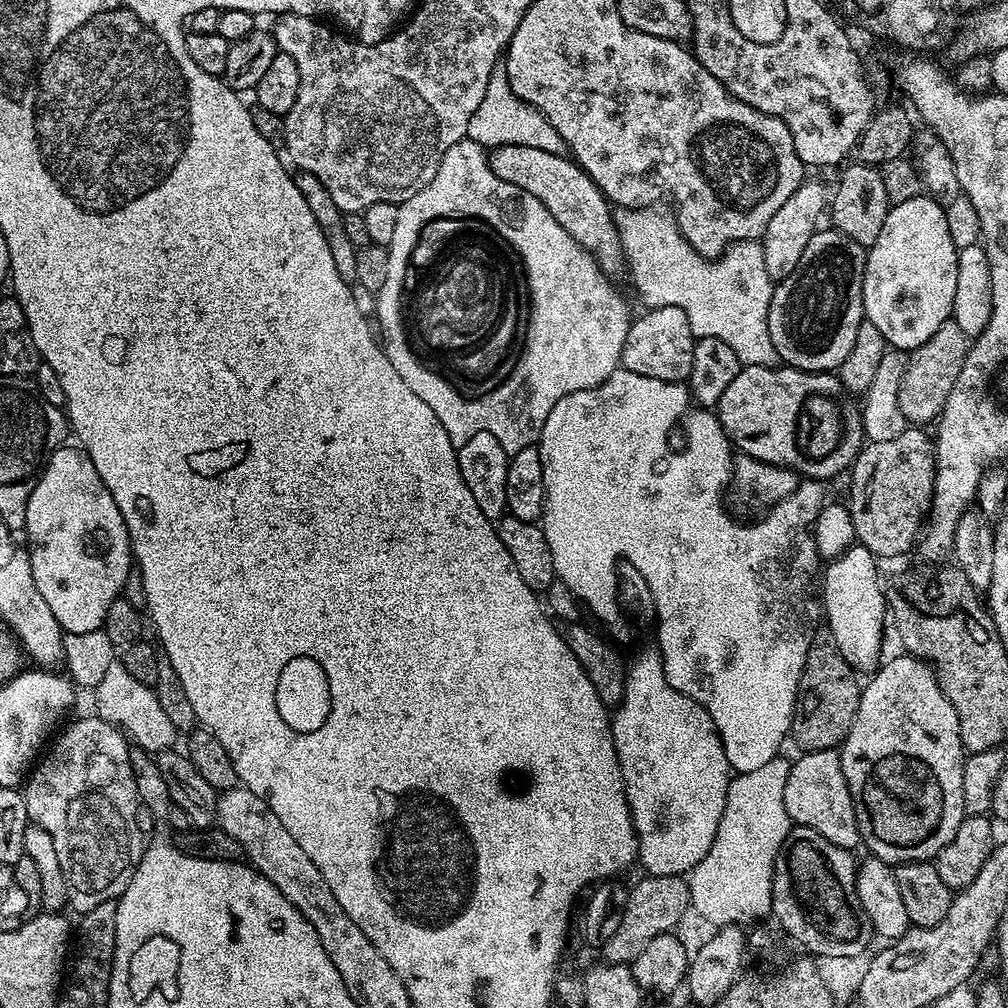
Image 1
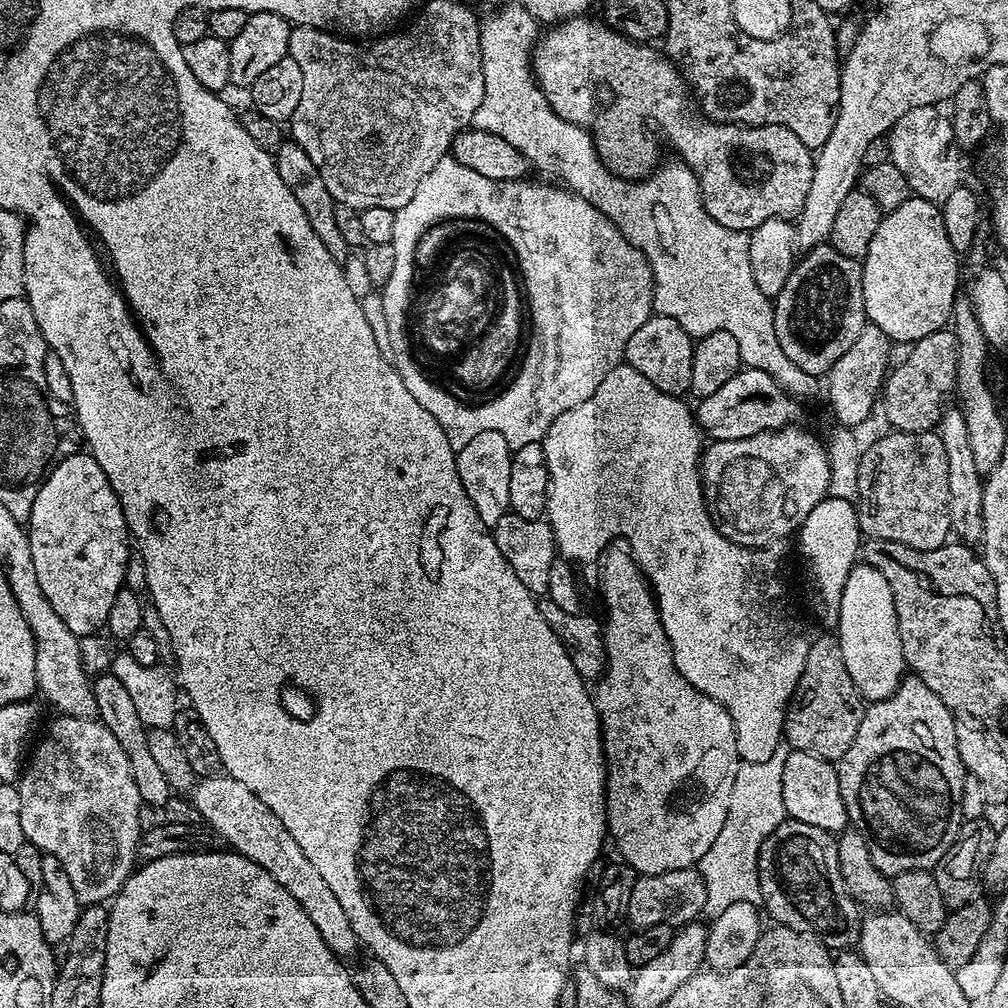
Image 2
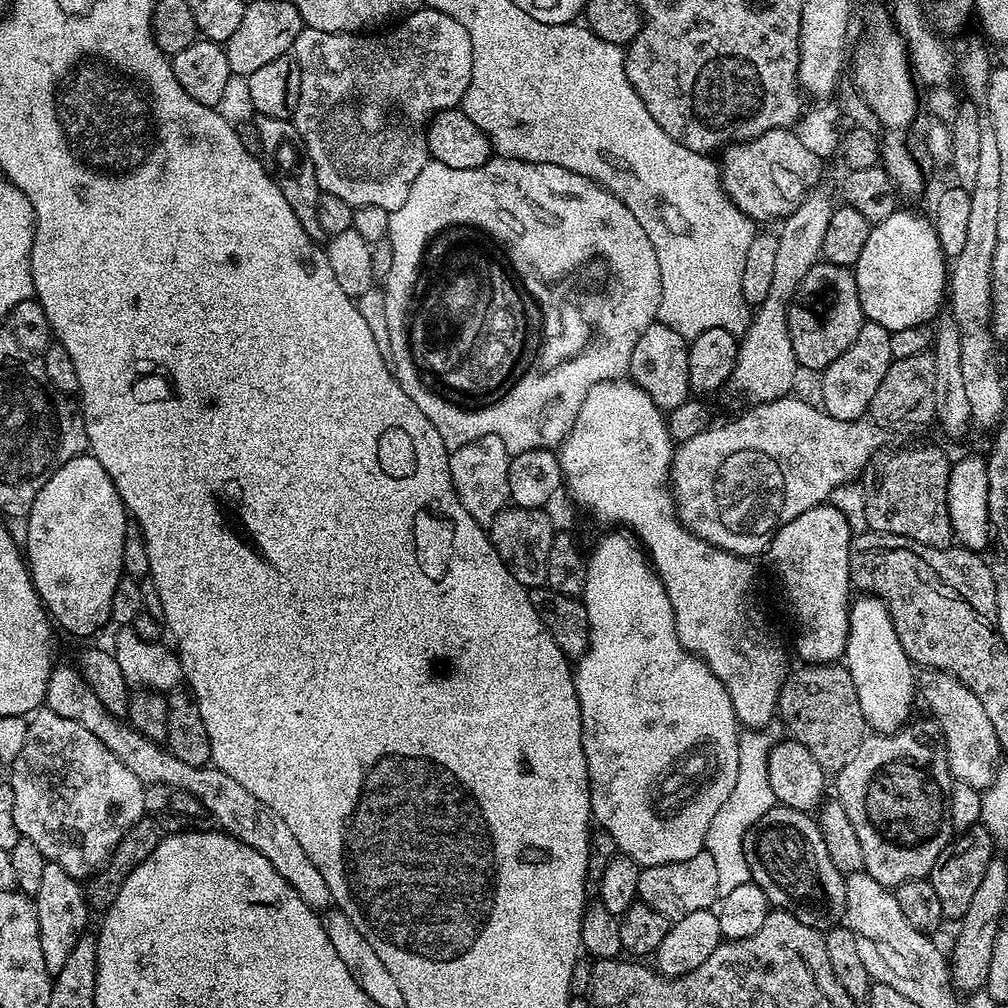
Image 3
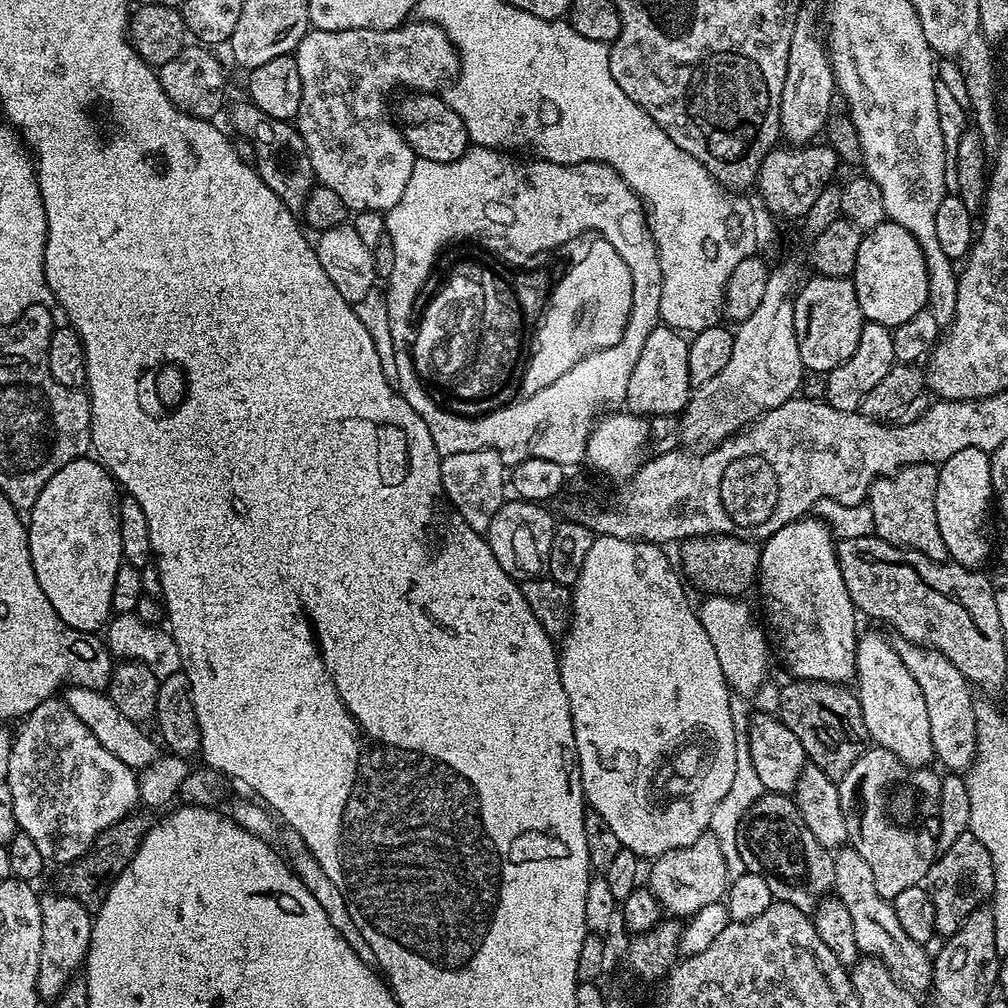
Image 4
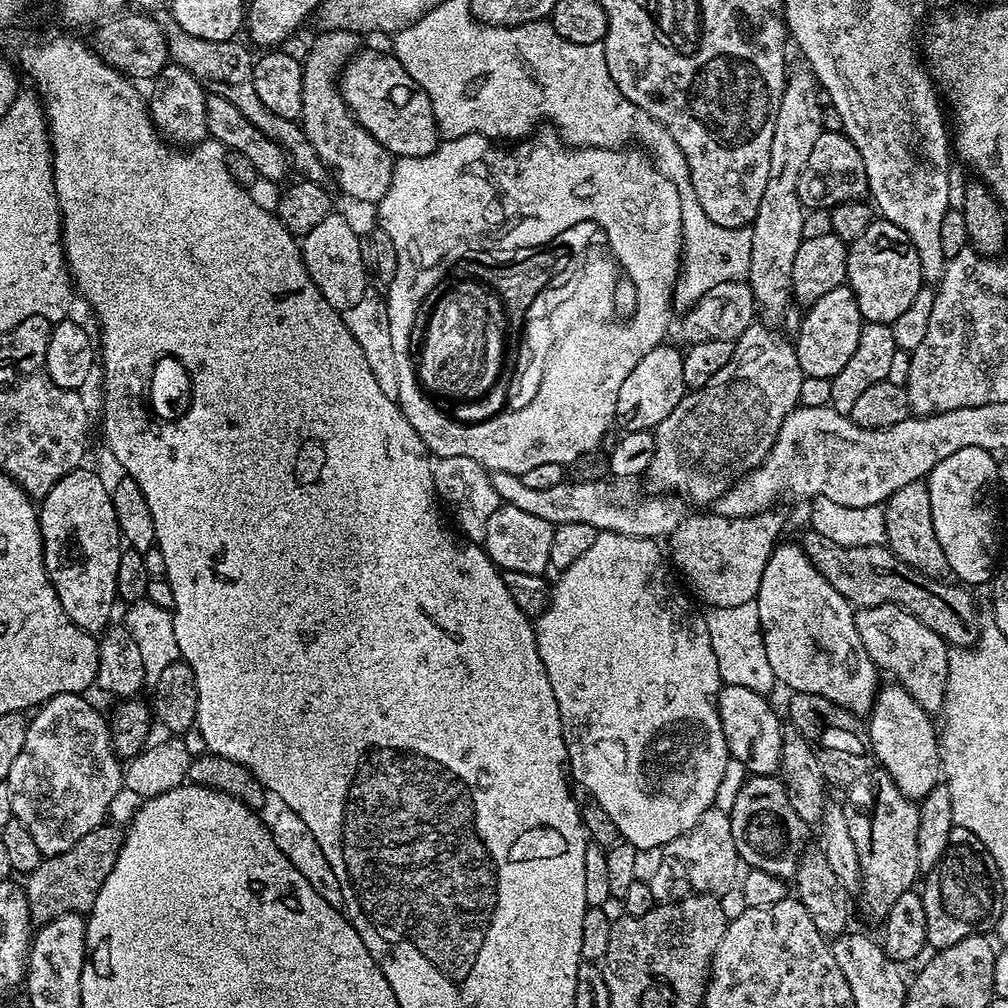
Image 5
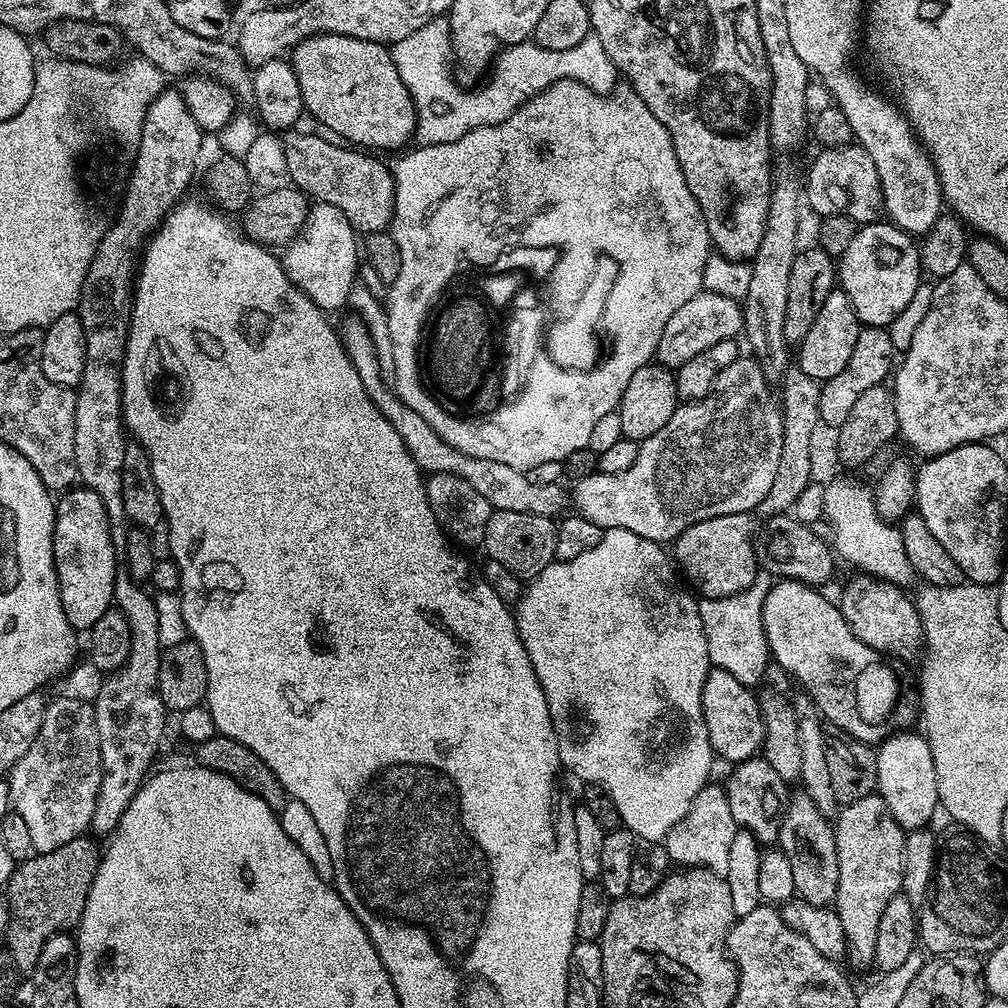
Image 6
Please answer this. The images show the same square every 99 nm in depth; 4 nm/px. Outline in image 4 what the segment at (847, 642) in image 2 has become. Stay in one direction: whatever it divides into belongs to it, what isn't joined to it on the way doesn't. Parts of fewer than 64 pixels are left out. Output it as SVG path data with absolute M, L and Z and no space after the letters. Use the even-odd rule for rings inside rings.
M868 632L859 637L856 642L856 674L854 688L860 697L862 718L873 745L890 750L909 768L922 768L931 765L934 760L932 743L930 742L930 718L926 715L926 698L922 694L922 686L914 682L910 670L898 658L895 647L887 644L876 632Z

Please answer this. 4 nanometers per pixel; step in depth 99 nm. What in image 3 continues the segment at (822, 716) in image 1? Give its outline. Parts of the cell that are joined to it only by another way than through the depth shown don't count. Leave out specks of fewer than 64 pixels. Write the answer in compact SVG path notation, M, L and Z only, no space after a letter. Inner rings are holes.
M843 663L831 664L804 664L800 668L793 667L784 678L784 685L780 691L778 701L778 720L784 723L784 728L791 739L797 740L822 766L825 774L835 774L850 762L854 750L864 741L869 731L868 723L864 720L862 706L858 706L858 690L854 690L854 678Z

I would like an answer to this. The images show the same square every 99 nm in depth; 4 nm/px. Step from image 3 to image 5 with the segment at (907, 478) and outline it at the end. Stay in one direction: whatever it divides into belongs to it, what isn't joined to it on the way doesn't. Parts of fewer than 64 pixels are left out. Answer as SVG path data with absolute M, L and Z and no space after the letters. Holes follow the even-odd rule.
M924 480L910 482L910 486L902 486L902 490L894 490L890 498L884 501L884 517L886 518L886 544L892 549L906 566L918 570L935 580L943 580L949 575L946 553L938 542L938 534L934 534L934 518L930 514L930 490Z

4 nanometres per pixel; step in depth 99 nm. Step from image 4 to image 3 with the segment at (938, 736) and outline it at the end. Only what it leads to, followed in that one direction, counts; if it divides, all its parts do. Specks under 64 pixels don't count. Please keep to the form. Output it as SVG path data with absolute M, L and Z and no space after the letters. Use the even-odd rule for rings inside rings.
M935 670L919 673L918 692L922 700L928 703L928 708L944 735L942 748L948 757L948 773L953 781L981 790L988 788L996 777L1002 753L998 734L990 722L990 714L986 714L982 702L978 702L978 694L970 691L959 678L949 672Z

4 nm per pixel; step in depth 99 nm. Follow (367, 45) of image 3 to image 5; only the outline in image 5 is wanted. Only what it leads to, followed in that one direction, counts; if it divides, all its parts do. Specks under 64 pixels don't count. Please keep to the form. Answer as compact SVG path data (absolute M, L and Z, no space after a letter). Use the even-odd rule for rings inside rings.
M325 32L312 44L308 57L303 57L302 74L302 110L299 123L305 136L312 144L317 158L324 167L336 171L336 180L348 196L356 200L365 200L375 205L390 190L392 153L382 146L371 134L355 120L348 110L348 103L340 97L338 77L350 57L357 51L358 40L355 32Z

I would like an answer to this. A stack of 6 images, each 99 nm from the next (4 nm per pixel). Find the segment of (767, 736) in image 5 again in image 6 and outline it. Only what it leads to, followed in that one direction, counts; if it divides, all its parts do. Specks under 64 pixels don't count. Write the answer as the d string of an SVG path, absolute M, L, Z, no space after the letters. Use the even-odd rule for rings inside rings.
M713 667L704 680L700 705L710 746L719 759L721 756L729 760L729 765L735 766L744 760L753 759L763 749L764 723L757 693L734 678L732 673Z

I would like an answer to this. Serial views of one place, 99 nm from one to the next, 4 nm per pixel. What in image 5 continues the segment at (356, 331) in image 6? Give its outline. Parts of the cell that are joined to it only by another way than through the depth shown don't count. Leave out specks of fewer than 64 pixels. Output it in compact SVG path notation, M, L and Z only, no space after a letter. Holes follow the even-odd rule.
M505 472L491 473L494 490L498 490L498 498L510 506L518 506L518 510L526 510L526 514L534 514L534 518L542 518L542 522L550 525L566 522L586 522L586 526L594 526L597 532L617 532L627 536L637 536L647 540L668 538L682 519L682 511L678 505L668 501L667 497L652 494L650 498L636 497L632 502L628 495L632 492L632 484L628 482L612 482L607 479L598 482L578 482L569 479L558 486L550 486L547 490L533 490L526 486L520 476Z

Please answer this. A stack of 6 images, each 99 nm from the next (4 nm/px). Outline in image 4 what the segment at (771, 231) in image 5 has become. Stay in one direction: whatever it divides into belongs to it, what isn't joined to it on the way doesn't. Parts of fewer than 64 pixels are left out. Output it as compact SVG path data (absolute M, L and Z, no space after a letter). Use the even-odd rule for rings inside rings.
M801 7L796 25L794 26L794 38L790 38L790 54L786 58L786 82L782 82L782 98L780 99L780 134L789 145L808 146L817 139L816 136L825 131L828 117L833 115L832 95L837 95L836 79L832 73L832 63L828 57L825 41L816 33L816 16L808 9Z

